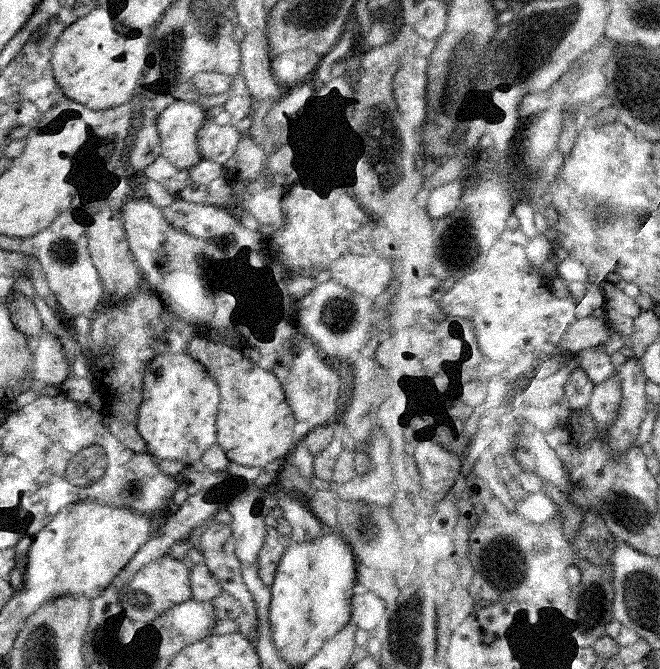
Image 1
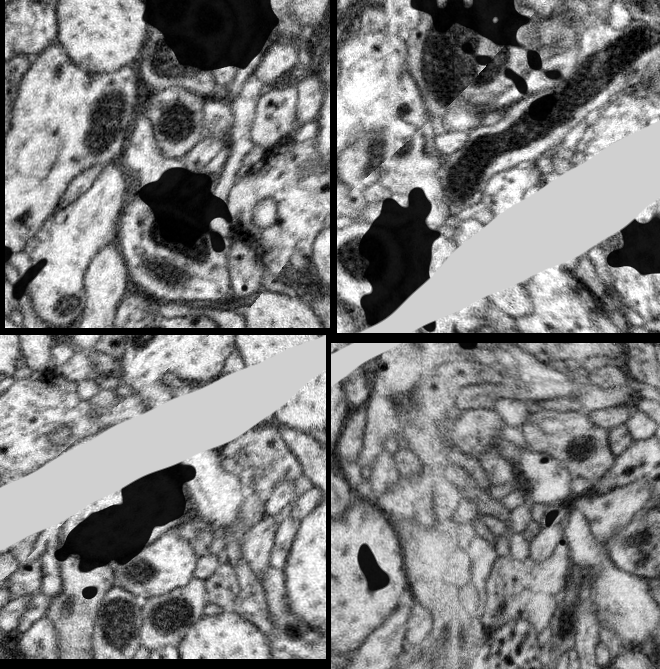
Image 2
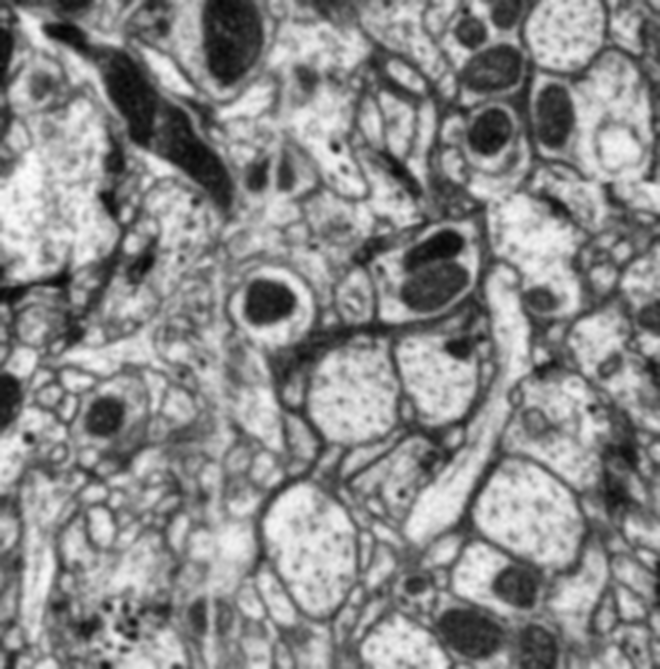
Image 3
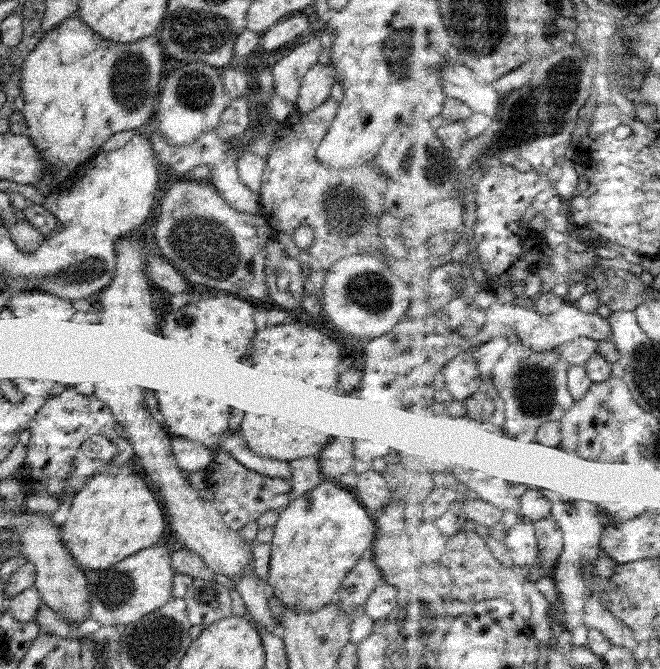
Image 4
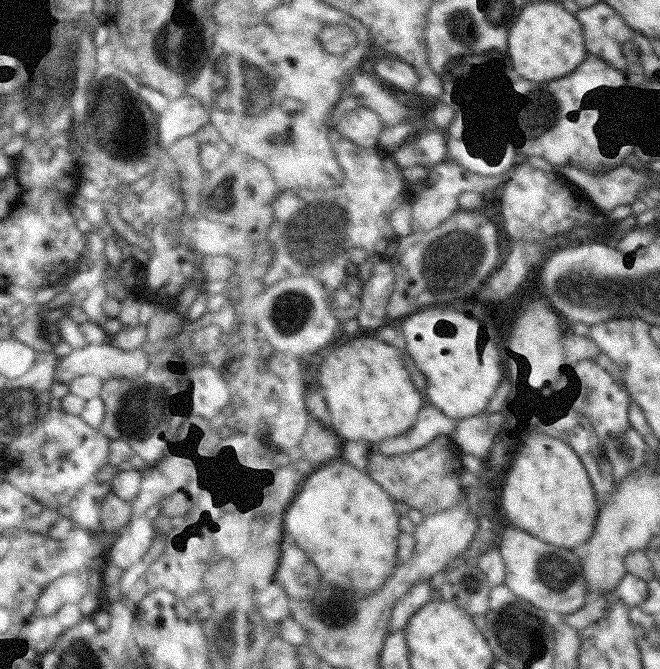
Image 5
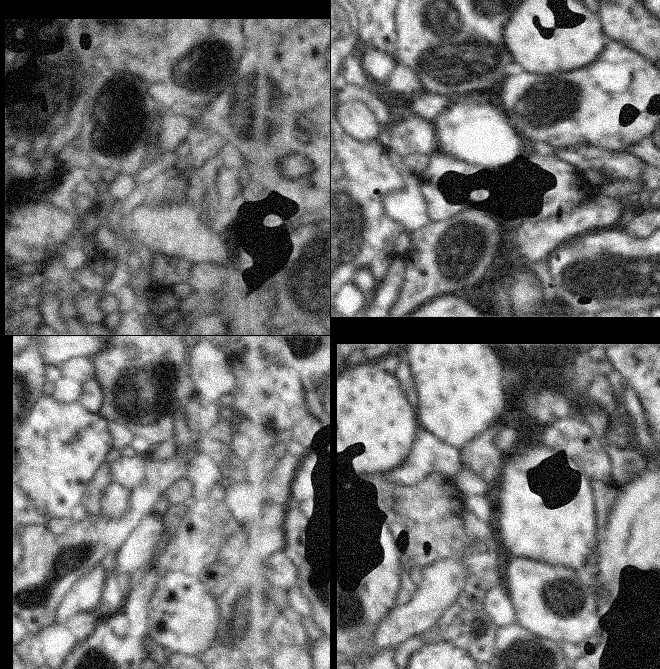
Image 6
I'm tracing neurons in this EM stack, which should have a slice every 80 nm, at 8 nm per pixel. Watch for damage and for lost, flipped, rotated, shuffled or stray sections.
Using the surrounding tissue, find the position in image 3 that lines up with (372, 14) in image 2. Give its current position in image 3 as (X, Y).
(309, 8)

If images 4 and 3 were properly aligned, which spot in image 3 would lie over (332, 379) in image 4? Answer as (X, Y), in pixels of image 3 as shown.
(308, 399)

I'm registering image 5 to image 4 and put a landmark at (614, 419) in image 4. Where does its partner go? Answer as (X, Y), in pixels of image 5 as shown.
(57, 442)

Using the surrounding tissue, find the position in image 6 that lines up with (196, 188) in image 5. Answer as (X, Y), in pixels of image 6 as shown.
(197, 190)

